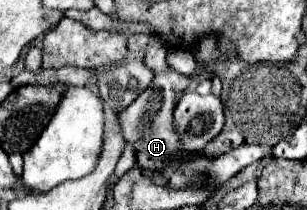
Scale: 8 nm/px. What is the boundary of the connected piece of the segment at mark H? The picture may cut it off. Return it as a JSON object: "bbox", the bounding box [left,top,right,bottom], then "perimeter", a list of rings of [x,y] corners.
{"bbox":[118,37,220,189],"perimeter":[[[204,37],[200,41],[196,59],[198,59],[198,69],[192,77],[180,75],[176,71],[168,71],[168,73],[158,73],[150,87],[138,95],[138,99],[128,105],[124,111],[118,113],[118,125],[122,129],[122,135],[126,139],[126,143],[134,145],[136,151],[136,165],[142,171],[152,171],[158,173],[166,179],[164,187],[170,189],[182,189],[182,185],[194,185],[194,181],[206,181],[206,169],[210,167],[208,163],[212,161],[212,157],[206,157],[204,153],[190,153],[186,149],[182,149],[182,145],[178,143],[178,133],[174,133],[174,105],[176,99],[180,97],[180,93],[184,93],[184,89],[194,81],[194,77],[200,77],[204,71],[204,63],[206,61],[218,61],[220,59],[220,51],[214,49],[216,43],[212,43],[214,37]]]}

